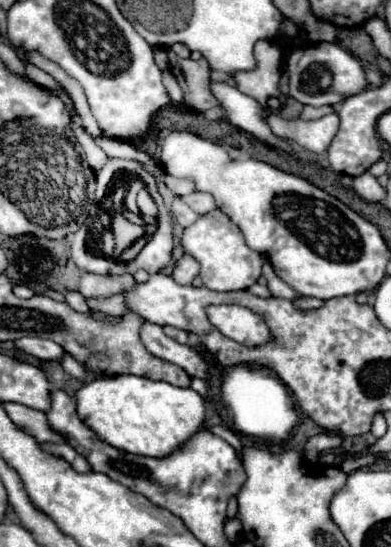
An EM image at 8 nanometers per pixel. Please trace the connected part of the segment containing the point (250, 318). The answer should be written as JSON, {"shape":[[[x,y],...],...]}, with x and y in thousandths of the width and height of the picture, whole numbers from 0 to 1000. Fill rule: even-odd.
{"shape":[[[535,556],[529,581],[570,614],[581,614],[632,636],[673,633],[698,622],[693,603],[678,592],[678,585],[627,559]]]}

